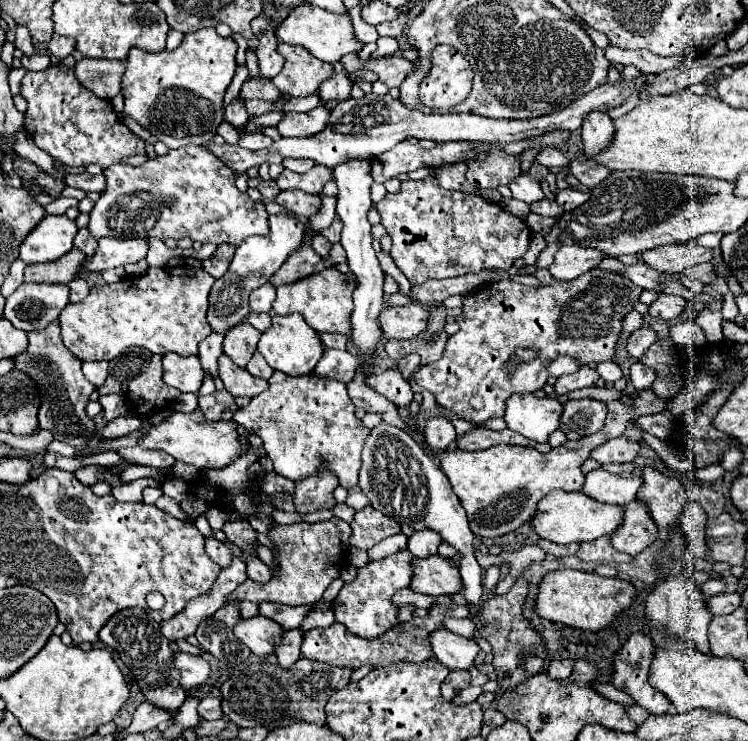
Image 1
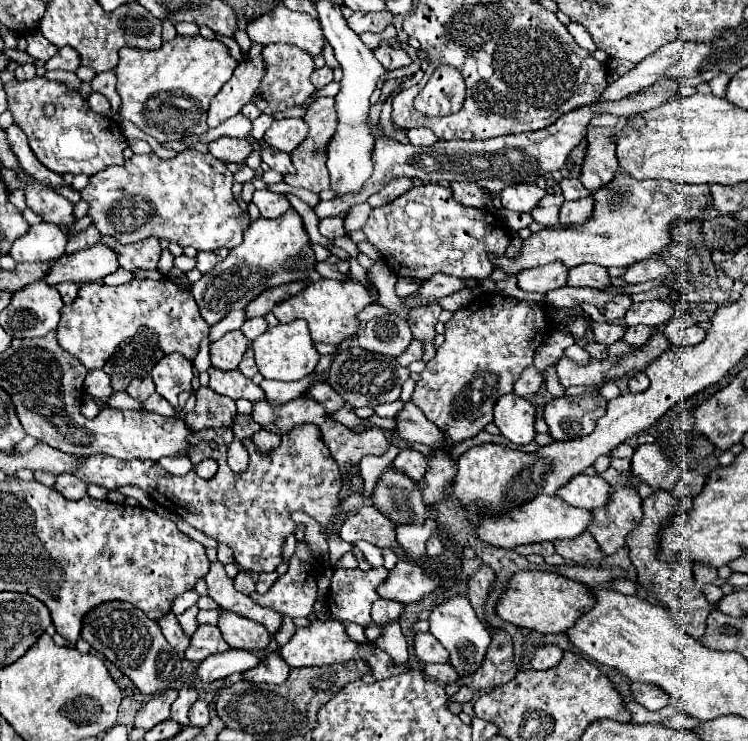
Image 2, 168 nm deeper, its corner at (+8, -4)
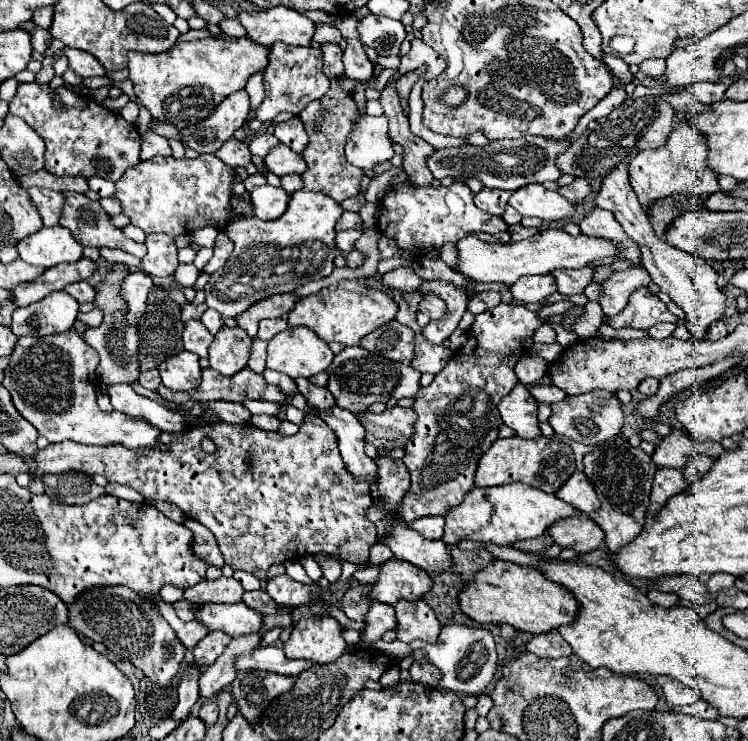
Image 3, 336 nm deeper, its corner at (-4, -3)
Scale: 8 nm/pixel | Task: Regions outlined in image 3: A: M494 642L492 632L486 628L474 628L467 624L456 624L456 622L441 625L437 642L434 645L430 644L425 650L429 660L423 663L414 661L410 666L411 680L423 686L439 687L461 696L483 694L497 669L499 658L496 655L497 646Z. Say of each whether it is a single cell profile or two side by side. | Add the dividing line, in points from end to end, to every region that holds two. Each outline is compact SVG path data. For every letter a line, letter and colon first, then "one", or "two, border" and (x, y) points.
A: two, border (428, 660), (439, 669), (439, 686)

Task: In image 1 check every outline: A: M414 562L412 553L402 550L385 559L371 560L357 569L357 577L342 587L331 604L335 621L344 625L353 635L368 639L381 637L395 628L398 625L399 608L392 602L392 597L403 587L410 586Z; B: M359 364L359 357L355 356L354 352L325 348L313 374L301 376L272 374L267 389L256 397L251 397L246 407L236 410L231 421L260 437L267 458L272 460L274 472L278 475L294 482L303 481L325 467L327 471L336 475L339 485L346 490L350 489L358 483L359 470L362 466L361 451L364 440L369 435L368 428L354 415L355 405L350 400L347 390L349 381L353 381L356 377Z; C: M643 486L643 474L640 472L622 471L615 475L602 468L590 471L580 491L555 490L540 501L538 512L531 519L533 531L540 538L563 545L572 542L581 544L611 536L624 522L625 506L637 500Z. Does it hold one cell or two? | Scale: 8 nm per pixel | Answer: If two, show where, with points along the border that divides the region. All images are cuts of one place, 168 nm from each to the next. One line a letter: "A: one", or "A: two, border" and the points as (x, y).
A: one
B: two, border (313, 374), (336, 378), (346, 384)
C: two, border (581, 489), (589, 496), (598, 500), (624, 506)

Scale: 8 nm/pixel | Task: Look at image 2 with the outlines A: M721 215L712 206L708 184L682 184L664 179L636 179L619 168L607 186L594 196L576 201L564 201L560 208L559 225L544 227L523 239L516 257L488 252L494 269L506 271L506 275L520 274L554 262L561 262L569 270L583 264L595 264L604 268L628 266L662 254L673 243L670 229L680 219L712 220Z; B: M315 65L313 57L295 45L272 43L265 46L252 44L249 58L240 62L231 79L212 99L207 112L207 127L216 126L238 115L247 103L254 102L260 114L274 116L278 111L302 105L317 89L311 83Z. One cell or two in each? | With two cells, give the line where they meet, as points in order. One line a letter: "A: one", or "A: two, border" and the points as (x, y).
A: two, border (593, 196), (593, 211), (588, 220), (580, 224), (559, 224)
B: two, border (263, 46), (260, 49), (260, 58), (263, 61), (264, 71), (252, 93), (251, 101)

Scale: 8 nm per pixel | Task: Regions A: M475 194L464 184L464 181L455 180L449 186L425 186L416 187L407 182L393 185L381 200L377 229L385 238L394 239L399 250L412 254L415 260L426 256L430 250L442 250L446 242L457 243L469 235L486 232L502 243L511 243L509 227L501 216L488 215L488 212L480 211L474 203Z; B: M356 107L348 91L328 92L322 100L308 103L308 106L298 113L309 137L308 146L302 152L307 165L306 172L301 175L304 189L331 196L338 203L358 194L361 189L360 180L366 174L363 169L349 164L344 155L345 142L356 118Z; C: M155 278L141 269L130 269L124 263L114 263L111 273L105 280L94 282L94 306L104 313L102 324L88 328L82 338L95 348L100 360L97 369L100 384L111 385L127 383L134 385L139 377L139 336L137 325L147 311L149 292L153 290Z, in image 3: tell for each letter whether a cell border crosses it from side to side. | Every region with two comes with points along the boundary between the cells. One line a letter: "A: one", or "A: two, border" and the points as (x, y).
A: one
B: one
C: two, border (130, 269), (119, 283), (119, 295), (126, 306), (123, 320), (136, 325)

